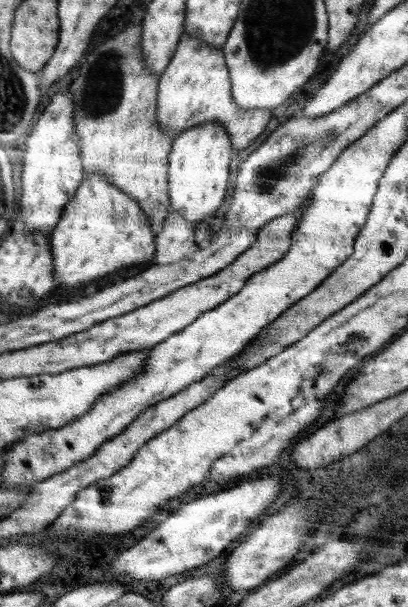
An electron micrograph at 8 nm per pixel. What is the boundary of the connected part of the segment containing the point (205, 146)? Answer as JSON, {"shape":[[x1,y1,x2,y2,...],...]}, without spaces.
{"shape":[[204,123,188,127,172,141,168,156,168,187,171,213,182,213,190,227,208,219,224,203,226,185,230,179,228,165,234,157,228,133,222,125]]}

